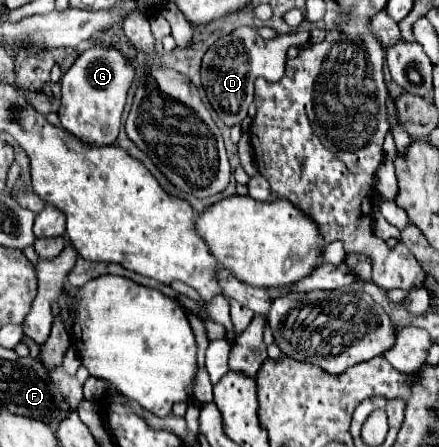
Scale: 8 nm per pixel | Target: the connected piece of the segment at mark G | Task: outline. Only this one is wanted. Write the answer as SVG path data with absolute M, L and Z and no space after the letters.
M93 45L91 49L83 51L61 79L63 97L57 111L61 127L85 145L113 145L117 141L121 115L133 77L133 67L117 49L107 45Z

